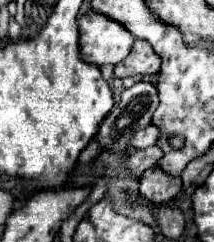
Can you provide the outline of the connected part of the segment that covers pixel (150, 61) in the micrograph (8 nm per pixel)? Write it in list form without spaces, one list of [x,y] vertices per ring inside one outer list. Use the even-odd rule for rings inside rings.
[[[136,40],[130,54],[120,64],[114,66],[114,76],[126,78],[134,74],[156,74],[160,64],[162,60],[154,52],[154,48],[150,48],[146,40]]]

